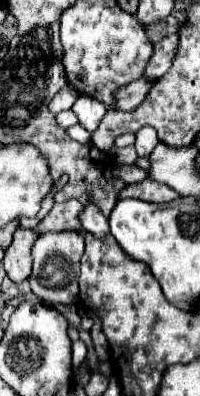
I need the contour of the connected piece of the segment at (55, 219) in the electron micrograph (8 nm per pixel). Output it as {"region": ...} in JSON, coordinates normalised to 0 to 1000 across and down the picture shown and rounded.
{"region":[[[335,505],[315,515],[265,515],[255,535],[165,576],[185,591],[245,586],[245,581],[405,581],[395,566],[395,535],[415,515],[395,505]]]}

